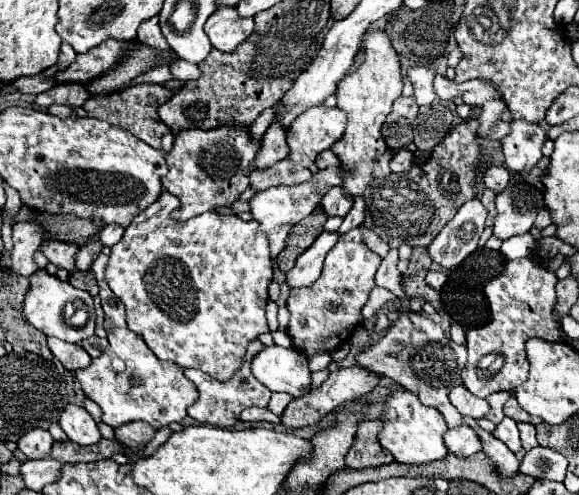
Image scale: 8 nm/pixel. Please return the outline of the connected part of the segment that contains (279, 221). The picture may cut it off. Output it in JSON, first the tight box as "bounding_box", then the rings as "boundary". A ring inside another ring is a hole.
{"bounding_box":[251,166,345,256],"boundary":[[[333,166],[333,168],[325,168],[325,170],[319,170],[317,174],[313,174],[313,178],[309,182],[303,182],[303,184],[297,184],[297,186],[275,186],[275,188],[269,188],[265,192],[259,192],[251,198],[251,214],[253,214],[253,220],[259,222],[259,228],[261,232],[267,234],[269,238],[269,244],[271,244],[271,256],[277,256],[283,246],[285,246],[285,238],[289,234],[289,230],[299,222],[303,220],[305,216],[309,216],[321,202],[321,198],[333,188],[333,186],[341,186],[345,180],[345,168],[341,166]]]}

